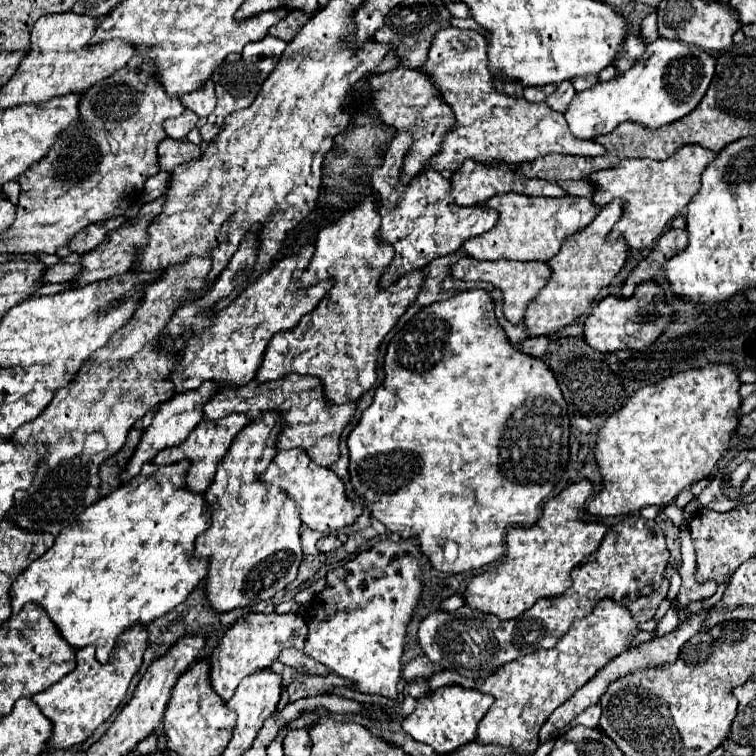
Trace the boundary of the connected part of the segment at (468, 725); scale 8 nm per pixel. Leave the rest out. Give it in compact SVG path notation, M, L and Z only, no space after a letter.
M445 685L417 699L415 711L403 719L403 731L415 741L431 745L435 753L451 753L477 737L477 725L493 705L493 697L461 685Z

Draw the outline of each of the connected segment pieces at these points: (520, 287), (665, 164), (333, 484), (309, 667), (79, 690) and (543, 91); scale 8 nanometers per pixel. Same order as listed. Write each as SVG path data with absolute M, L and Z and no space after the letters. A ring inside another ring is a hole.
M463 257L451 267L451 275L465 281L489 281L503 291L505 307L503 313L511 323L523 323L529 303L541 293L541 289L551 279L551 267L541 261L479 261L473 257Z
M685 145L665 161L631 159L621 161L615 169L591 173L589 181L597 185L597 191L593 195L595 203L605 205L613 197L623 197L627 201L623 217L619 219L619 223L615 223L609 237L617 239L619 235L623 235L625 241L629 241L631 249L653 247L655 239L663 235L665 225L673 221L681 213L681 209L691 201L691 197L699 191L701 175L715 157L717 155L709 149L703 149L699 145Z
M299 447L281 449L273 461L279 467L279 475L271 483L279 485L281 489L285 489L295 497L295 503L299 505L301 521L307 527L315 531L329 531L329 529L335 531L351 525L363 513L363 503L351 503L343 481L329 467L317 465L305 449Z
M283 649L279 655L279 661L283 661L285 665L291 665L303 673L309 673L309 675L327 675L329 673L327 667L317 663L313 657L305 655L301 649Z
M137 623L119 635L119 641L115 643L111 659L107 663L99 663L93 645L87 645L77 651L75 671L51 685L51 689L45 689L39 695L31 697L53 723L53 735L47 745L53 749L69 749L77 743L83 743L103 721L109 719L109 715L125 699L131 679L141 667L147 643L147 625Z
M547 85L547 87L525 87L525 99L529 101L545 101L553 91L557 89L557 85Z

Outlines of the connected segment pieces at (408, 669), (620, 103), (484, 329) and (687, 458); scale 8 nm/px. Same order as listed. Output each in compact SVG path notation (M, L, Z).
M418 657L405 664L402 668L401 675L403 679L409 683L417 677L421 679L429 679L433 673L441 671L442 667L430 661L427 657Z
M659 37L647 45L639 67L635 63L615 79L597 83L593 89L585 89L573 97L565 111L569 129L579 139L593 139L611 133L623 121L639 121L649 129L659 129L677 121L691 113L703 99L713 79L715 63L717 59L697 45Z
M467 289L461 291L445 301L431 303L419 313L415 313L401 331L395 333L395 337L389 341L385 363L385 381L375 391L373 403L363 411L359 423L351 431L347 445L349 445L349 473L353 489L363 497L365 505L371 509L371 515L379 519L391 533L397 533L399 537L407 539L411 535L419 537L423 553L429 557L431 565L437 571L443 573L465 573L473 569L483 569L505 553L505 533L509 527L531 527L541 517L541 507L549 495L553 495L555 485L559 483L567 459L569 459L569 413L567 413L567 401L563 399L561 387L551 373L551 369L545 365L543 359L531 357L527 353L521 353L507 337L503 327L499 325L495 317L495 303L485 289Z
M709 363L699 369L679 371L659 383L645 385L635 391L621 413L611 415L599 431L595 457L603 475L603 491L589 503L593 517L615 517L639 511L647 505L663 505L673 501L683 489L707 479L729 447L731 435L739 427L739 371L733 365Z

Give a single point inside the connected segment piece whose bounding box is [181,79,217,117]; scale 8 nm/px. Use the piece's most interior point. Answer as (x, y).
(202, 101)

